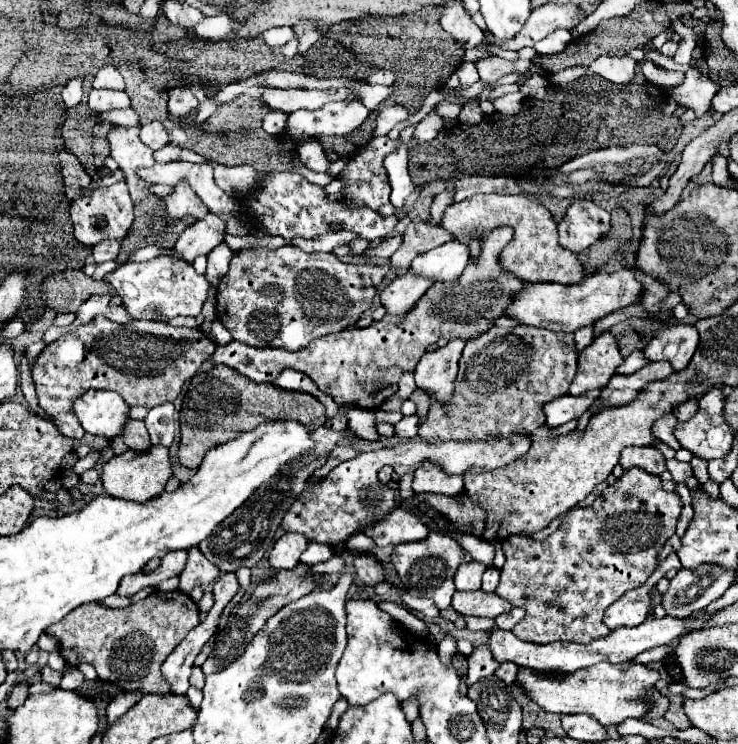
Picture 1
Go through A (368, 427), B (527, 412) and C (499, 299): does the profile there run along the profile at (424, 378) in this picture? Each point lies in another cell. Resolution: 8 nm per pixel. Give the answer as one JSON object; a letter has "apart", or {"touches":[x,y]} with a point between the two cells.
{"A":"apart","B":{"touches":[455,377]},"C":{"touches":[458,337]}}

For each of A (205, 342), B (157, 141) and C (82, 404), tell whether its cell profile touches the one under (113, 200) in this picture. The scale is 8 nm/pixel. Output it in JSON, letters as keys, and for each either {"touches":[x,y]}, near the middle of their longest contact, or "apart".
{"A":"apart","B":"apart","C":"apart"}

